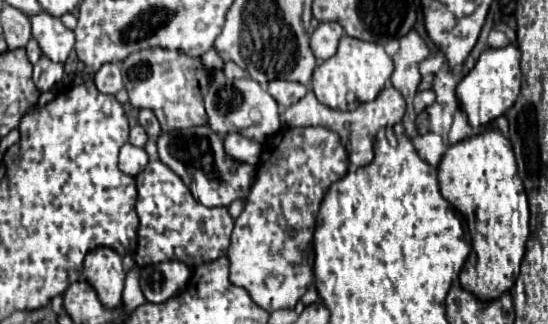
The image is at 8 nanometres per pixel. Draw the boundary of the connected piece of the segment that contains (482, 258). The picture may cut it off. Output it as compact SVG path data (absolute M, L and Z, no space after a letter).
M486 129L456 145L450 145L438 165L438 185L442 197L468 219L472 233L472 251L460 271L460 285L482 301L498 299L516 281L516 275L520 271L520 261L524 257L524 247L530 235L528 199L526 199L524 183L518 177L516 159L510 141L500 133L500 129Z

